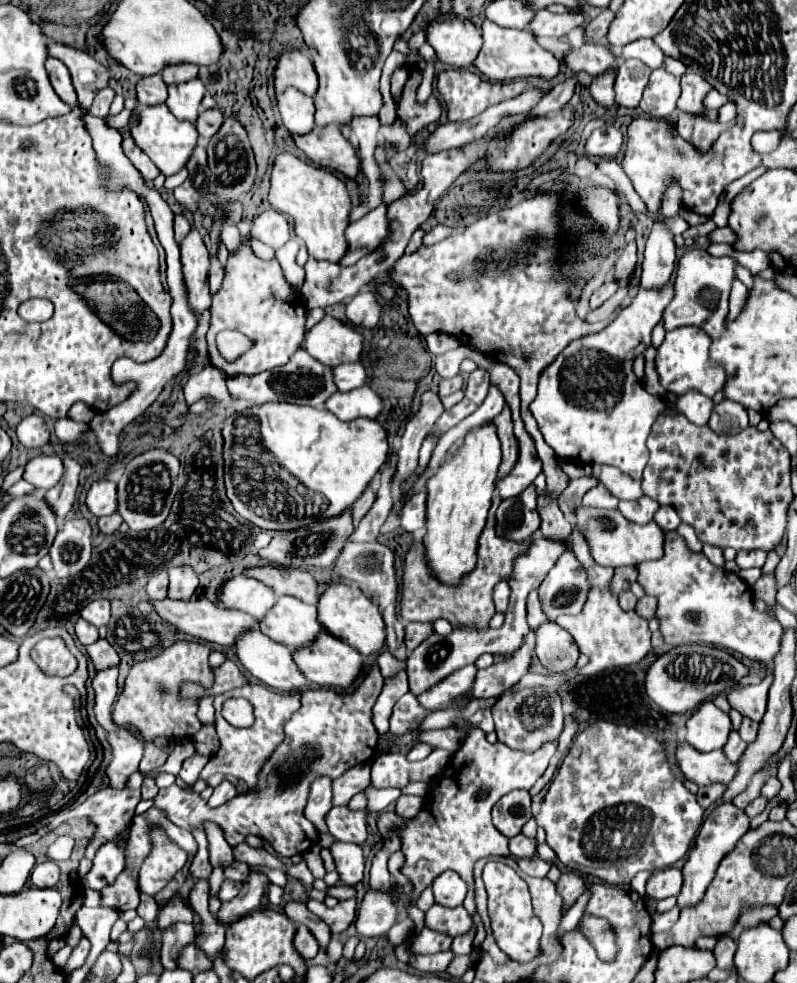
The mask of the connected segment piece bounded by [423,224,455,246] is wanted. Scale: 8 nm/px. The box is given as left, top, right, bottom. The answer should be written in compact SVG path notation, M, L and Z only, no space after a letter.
M441 224L436 225L431 231L426 232L423 238L423 245L430 246L434 245L452 234L455 228L450 228Z

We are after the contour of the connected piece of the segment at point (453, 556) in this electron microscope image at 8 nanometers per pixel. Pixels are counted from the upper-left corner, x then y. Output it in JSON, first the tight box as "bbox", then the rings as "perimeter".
{"bbox":[424,420,502,586],"perimeter":[[[492,420],[484,422],[480,428],[468,432],[458,446],[450,448],[450,458],[438,468],[438,472],[428,480],[428,532],[424,536],[426,558],[434,574],[456,586],[464,574],[476,566],[476,548],[486,516],[496,490],[498,466],[502,462],[500,440],[496,436],[496,426]]]}

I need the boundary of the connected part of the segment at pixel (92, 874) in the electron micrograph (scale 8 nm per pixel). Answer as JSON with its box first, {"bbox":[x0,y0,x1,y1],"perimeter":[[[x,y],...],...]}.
{"bbox":[82,836,124,890],"perimeter":[[[116,836],[114,840],[102,844],[94,856],[94,864],[90,868],[90,872],[82,878],[84,888],[90,890],[102,890],[104,886],[108,886],[110,882],[114,882],[114,878],[122,872],[124,866],[124,850],[118,846],[118,840],[122,840],[122,836]]]}

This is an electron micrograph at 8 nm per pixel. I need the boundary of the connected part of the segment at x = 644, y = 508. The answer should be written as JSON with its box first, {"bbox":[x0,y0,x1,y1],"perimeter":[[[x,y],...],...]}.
{"bbox":[618,496,660,524],"perimeter":[[[642,496],[642,498],[638,498],[638,500],[628,500],[628,502],[620,502],[618,504],[618,510],[622,512],[622,514],[626,514],[626,518],[630,518],[632,522],[636,522],[636,524],[648,524],[648,522],[652,522],[652,518],[654,518],[654,512],[660,508],[660,504],[658,502],[654,502],[652,498],[648,498],[648,496]]]}

